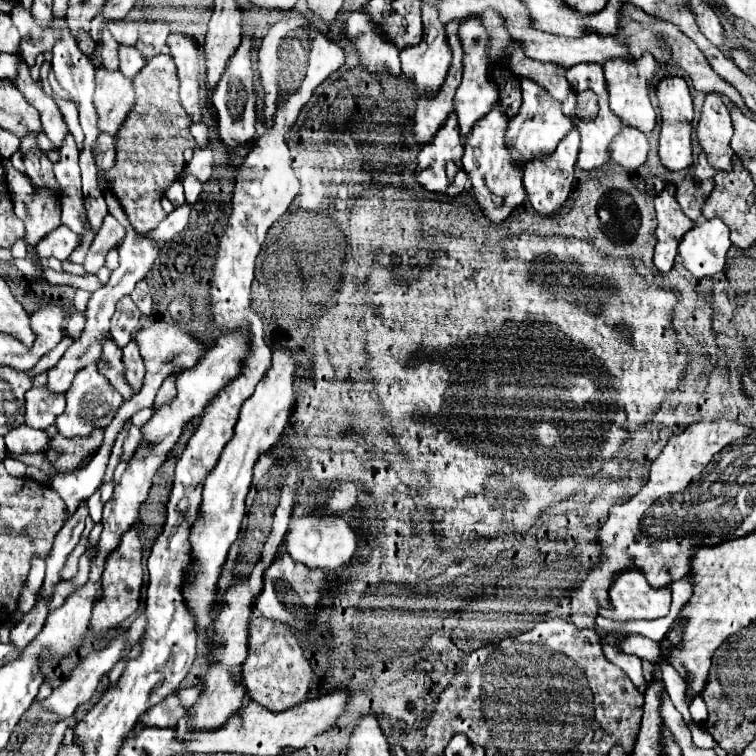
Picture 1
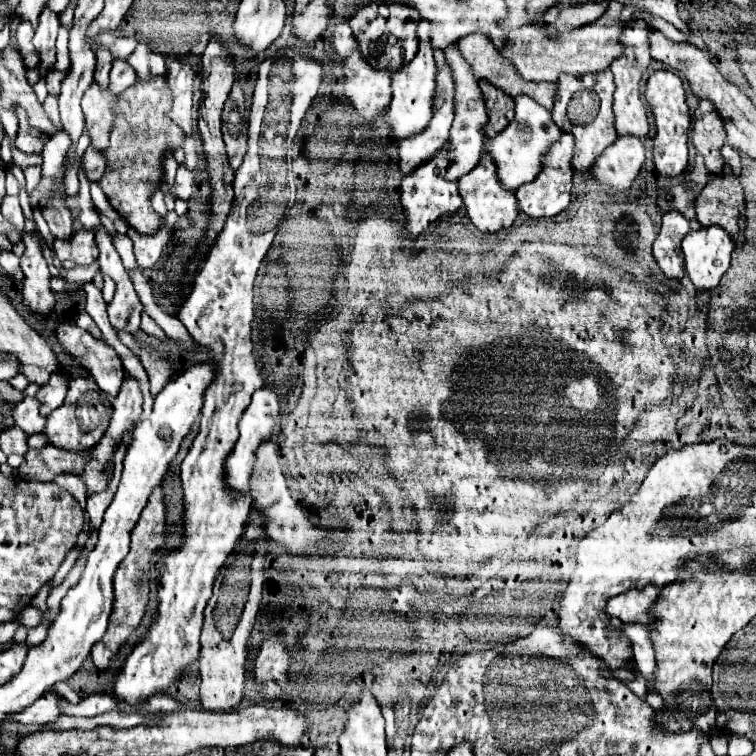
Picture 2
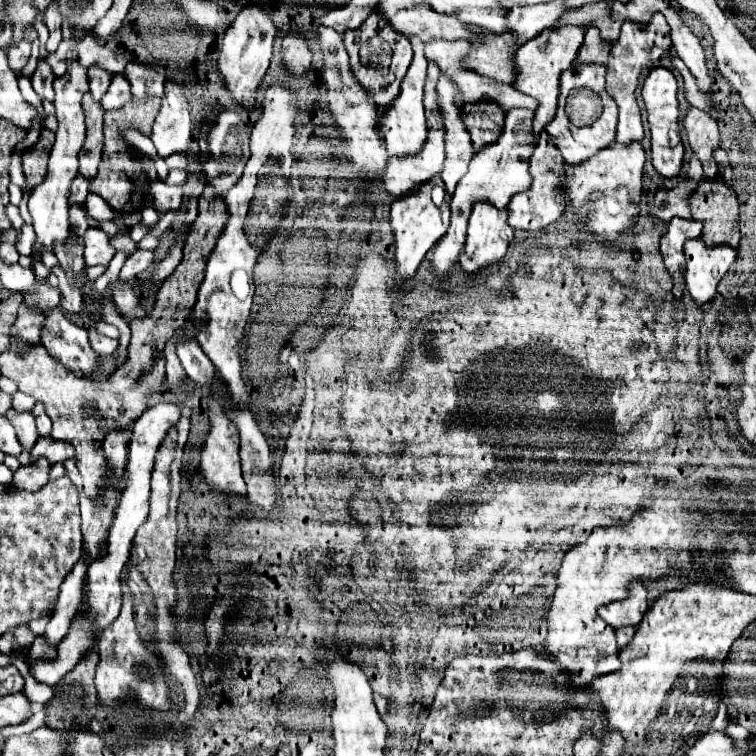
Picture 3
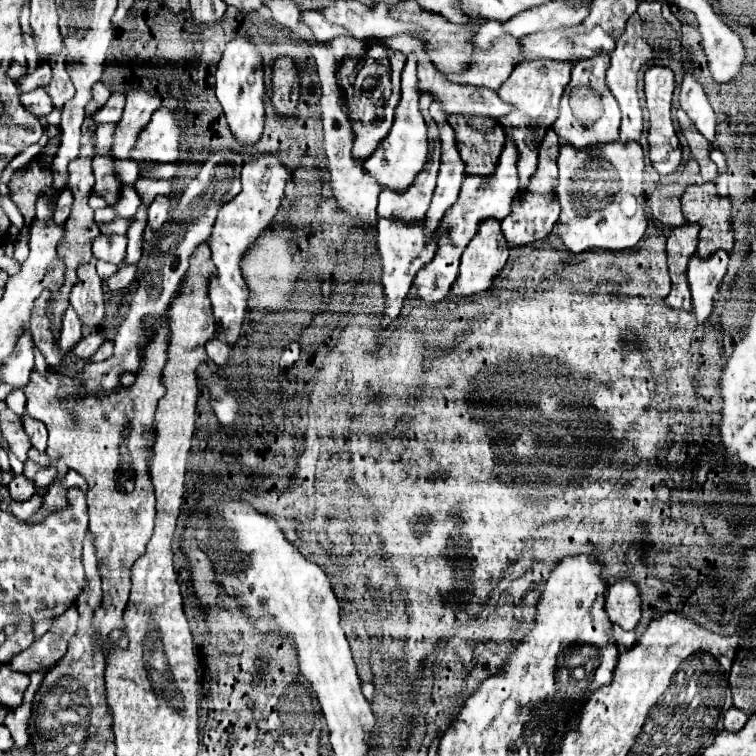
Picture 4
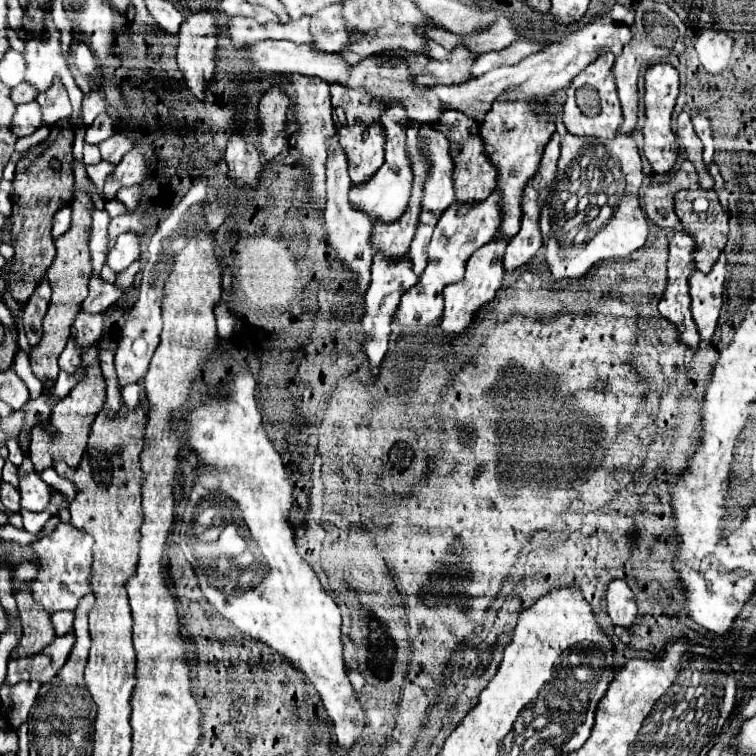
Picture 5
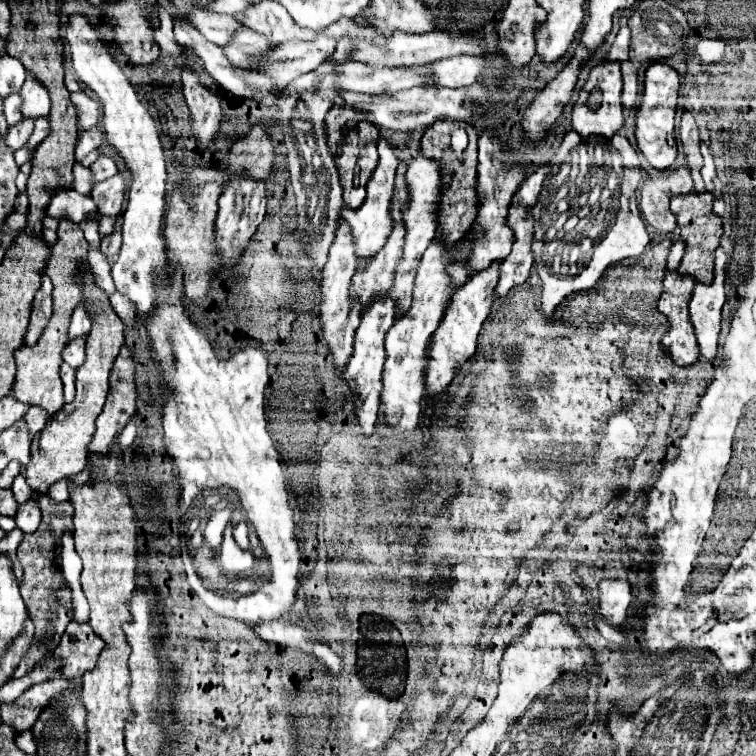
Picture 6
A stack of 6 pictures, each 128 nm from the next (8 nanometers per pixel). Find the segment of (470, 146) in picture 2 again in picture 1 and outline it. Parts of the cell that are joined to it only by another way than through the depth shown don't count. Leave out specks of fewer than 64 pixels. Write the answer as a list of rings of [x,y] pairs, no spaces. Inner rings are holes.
[[[472,16],[472,20],[460,24],[458,34],[460,34],[462,46],[464,46],[464,74],[462,74],[462,84],[456,90],[454,112],[458,114],[462,136],[466,136],[470,132],[472,124],[478,118],[482,118],[486,112],[490,112],[488,108],[492,108],[494,102],[498,100],[498,92],[496,92],[496,84],[492,84],[492,80],[488,80],[492,58],[486,52],[486,48],[488,48],[488,32],[486,32],[482,20],[478,16]]]

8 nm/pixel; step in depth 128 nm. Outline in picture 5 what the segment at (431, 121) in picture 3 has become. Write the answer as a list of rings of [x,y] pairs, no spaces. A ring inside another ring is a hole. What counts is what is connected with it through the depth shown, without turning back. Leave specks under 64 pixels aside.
[[[424,184],[414,186],[410,204],[406,212],[400,216],[400,220],[394,220],[392,224],[376,224],[374,228],[374,250],[382,250],[388,258],[398,258],[408,252],[408,246],[412,242],[412,236],[416,232],[416,224],[420,224],[420,196],[422,196]]]

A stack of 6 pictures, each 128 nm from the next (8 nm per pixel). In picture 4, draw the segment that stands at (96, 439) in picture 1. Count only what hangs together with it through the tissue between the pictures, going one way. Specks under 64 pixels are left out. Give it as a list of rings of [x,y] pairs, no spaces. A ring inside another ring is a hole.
[[[24,474],[14,476],[8,484],[8,490],[14,500],[28,500],[36,492],[36,488],[32,488],[32,480],[28,480]]]

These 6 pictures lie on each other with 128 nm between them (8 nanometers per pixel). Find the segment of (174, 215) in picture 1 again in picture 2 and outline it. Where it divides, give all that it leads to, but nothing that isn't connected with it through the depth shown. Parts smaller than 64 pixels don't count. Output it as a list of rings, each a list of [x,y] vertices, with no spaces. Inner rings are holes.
[[[92,182],[90,184],[90,193],[92,202],[98,210],[100,210],[100,213],[107,216],[113,222],[122,218],[110,205],[107,197],[97,182]],[[128,226],[128,236],[130,240],[134,242],[134,254],[136,254],[136,262],[138,266],[144,270],[144,268],[152,268],[154,262],[160,258],[164,246],[168,244],[170,240],[170,234],[174,232],[174,226],[166,226],[162,228],[156,236],[144,236],[144,234],[138,234],[134,228]]]

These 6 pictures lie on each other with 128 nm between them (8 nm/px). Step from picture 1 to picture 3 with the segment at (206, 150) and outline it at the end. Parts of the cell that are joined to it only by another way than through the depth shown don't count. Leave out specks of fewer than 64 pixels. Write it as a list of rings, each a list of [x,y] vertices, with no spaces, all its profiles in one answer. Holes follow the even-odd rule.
[[[152,182],[150,186],[150,194],[156,202],[156,210],[158,212],[164,212],[164,210],[176,210],[182,206],[182,186],[174,184],[174,186],[168,186],[168,184],[162,184],[162,182]]]

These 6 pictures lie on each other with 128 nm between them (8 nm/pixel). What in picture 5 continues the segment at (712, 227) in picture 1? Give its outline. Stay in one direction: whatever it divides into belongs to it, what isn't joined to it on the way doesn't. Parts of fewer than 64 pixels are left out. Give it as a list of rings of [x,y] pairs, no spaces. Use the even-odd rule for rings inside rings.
[[[720,254],[716,264],[708,274],[694,270],[690,276],[690,296],[692,296],[692,316],[698,326],[702,340],[710,340],[716,328],[716,320],[722,306],[726,274],[726,256]]]

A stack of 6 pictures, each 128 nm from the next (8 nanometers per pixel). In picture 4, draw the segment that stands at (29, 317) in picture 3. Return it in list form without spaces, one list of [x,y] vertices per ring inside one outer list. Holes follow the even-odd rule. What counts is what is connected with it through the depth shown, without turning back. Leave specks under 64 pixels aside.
[[[24,330],[16,342],[14,354],[8,356],[2,368],[2,380],[14,388],[24,388],[24,384],[30,378],[30,372],[34,368],[34,348],[32,344],[32,334]]]

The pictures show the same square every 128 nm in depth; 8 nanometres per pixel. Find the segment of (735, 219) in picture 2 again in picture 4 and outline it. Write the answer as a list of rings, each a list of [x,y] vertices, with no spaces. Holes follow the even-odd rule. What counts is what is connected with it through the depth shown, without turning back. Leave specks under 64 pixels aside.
[[[712,184],[690,186],[682,196],[682,212],[688,222],[702,226],[698,254],[710,256],[716,250],[730,252],[734,248],[734,230],[730,216],[730,200],[720,198]]]

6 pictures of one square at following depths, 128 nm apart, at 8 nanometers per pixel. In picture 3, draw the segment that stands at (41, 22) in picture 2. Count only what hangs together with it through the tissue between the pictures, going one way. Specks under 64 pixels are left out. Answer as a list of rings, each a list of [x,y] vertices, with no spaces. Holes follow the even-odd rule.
[[[38,60],[38,66],[32,74],[32,88],[38,92],[40,98],[46,98],[46,100],[54,100],[54,90],[52,90],[52,80],[54,80],[54,74],[48,66],[46,60]]]

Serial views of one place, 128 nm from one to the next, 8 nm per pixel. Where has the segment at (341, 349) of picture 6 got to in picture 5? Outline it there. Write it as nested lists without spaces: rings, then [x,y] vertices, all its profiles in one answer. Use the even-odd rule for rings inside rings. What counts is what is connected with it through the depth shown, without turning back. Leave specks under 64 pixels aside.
[[[338,132],[330,134],[326,138],[328,146],[328,162],[326,162],[326,236],[336,252],[336,258],[346,264],[346,268],[356,272],[356,280],[360,284],[360,292],[368,288],[370,284],[370,266],[372,266],[372,256],[374,256],[374,246],[372,246],[372,218],[368,218],[368,212],[360,212],[358,208],[352,208],[348,200],[348,192],[352,186],[352,180],[348,176],[348,160],[344,156],[344,150],[340,148],[340,138]]]

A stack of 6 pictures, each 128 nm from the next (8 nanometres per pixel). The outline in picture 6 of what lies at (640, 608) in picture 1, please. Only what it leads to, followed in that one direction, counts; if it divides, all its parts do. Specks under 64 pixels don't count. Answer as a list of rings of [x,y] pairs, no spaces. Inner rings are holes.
[[[602,580],[600,584],[600,614],[610,620],[610,624],[620,626],[628,616],[628,606],[632,600],[628,580]]]

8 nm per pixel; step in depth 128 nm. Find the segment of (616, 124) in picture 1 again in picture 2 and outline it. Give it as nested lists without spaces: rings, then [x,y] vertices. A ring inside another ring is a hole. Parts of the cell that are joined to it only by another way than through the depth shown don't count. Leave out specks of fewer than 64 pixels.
[[[602,70],[600,74],[590,74],[590,78],[594,80],[598,80],[598,82],[592,82],[592,88],[594,88],[594,84],[598,84],[598,98],[600,98],[600,102],[598,102],[598,112],[592,116],[592,120],[590,122],[578,122],[576,120],[576,116],[572,118],[570,116],[570,104],[568,104],[568,108],[566,108],[566,104],[564,104],[564,100],[562,100],[562,80],[560,80],[560,90],[558,90],[558,96],[556,96],[556,102],[554,102],[554,108],[552,108],[552,116],[554,116],[554,122],[562,128],[562,130],[566,130],[566,132],[570,132],[570,134],[574,134],[574,138],[576,138],[576,150],[574,150],[574,160],[572,160],[572,168],[574,170],[578,170],[578,172],[590,172],[592,170],[592,164],[596,162],[596,158],[618,138],[618,134],[616,134],[616,130],[614,130],[614,122],[612,122],[612,94],[614,94],[614,82],[612,82],[612,74],[610,74],[610,70]]]

